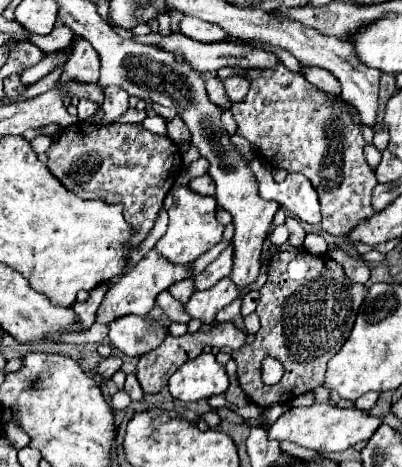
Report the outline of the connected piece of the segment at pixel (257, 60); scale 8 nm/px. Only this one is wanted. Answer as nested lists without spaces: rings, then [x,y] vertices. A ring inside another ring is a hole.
[[[150,32],[148,36],[136,36],[136,40],[142,44],[156,44],[158,48],[168,48],[168,52],[172,52],[172,54],[182,52],[184,60],[188,60],[192,64],[192,68],[196,68],[200,72],[218,70],[224,64],[236,64],[242,68],[270,68],[272,64],[278,64],[278,58],[274,54],[254,48],[250,42],[244,42],[244,44],[196,44],[196,40],[188,40],[184,34],[176,34],[176,32],[172,32],[170,36],[160,36],[158,32]]]

